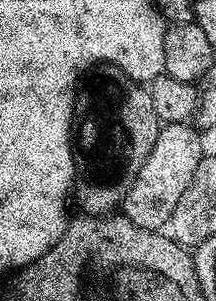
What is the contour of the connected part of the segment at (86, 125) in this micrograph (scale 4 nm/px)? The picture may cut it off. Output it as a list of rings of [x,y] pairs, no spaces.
[[[100,64],[90,71],[90,78],[87,103],[84,106],[82,103],[81,121],[73,134],[73,198],[79,201],[84,215],[107,216],[122,207],[123,198],[133,180],[137,180],[137,172],[141,172],[141,164],[145,164],[149,152],[153,152],[153,144],[157,144],[161,123],[153,108],[150,89],[142,82],[134,82],[125,72],[121,72],[121,68]]]

